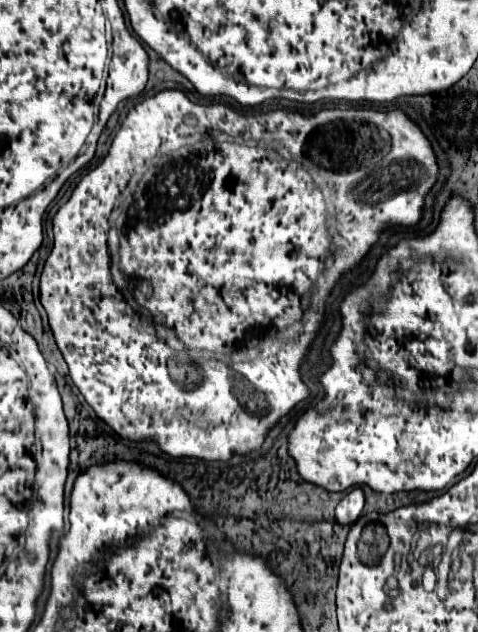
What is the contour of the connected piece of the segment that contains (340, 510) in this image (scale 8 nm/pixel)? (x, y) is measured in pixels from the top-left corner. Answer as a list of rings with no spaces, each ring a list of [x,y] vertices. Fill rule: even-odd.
[[[359,488],[351,490],[351,492],[337,504],[337,508],[335,508],[335,520],[337,520],[337,524],[341,524],[341,526],[353,524],[353,522],[361,516],[363,504],[365,504],[363,492],[361,492]]]

